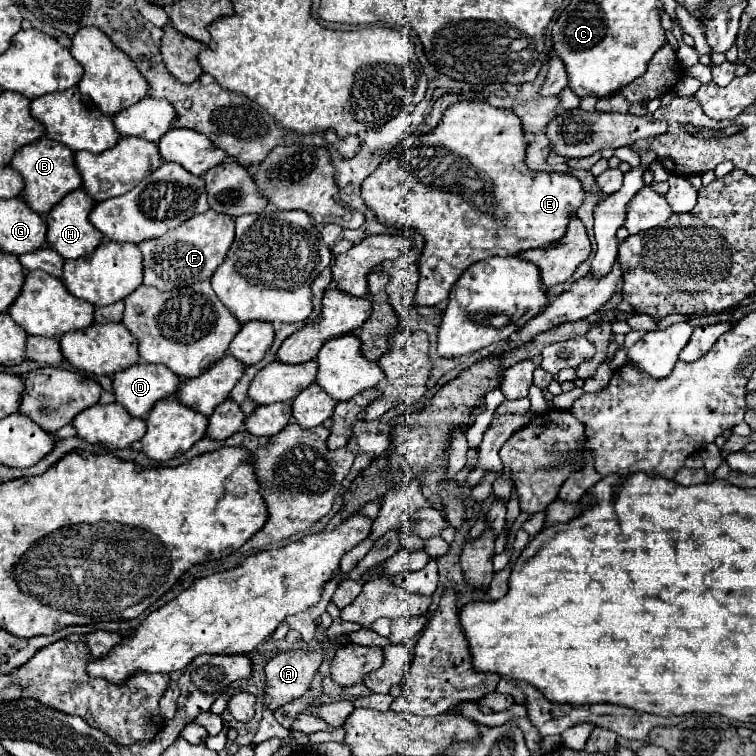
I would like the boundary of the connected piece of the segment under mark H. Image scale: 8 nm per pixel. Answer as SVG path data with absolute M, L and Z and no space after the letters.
M74 190L68 196L64 196L46 216L48 224L48 234L46 234L46 244L52 246L64 260L74 260L86 254L92 254L94 248L102 242L102 234L88 222L88 214L94 208L94 200L82 190Z

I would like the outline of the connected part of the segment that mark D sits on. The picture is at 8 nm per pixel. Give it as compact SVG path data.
M134 364L114 374L112 386L116 402L122 404L128 414L144 418L158 400L178 390L180 378L160 364Z

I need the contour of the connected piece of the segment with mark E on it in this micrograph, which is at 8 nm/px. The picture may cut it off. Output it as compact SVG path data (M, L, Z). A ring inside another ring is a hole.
M460 102L454 104L452 108L448 108L448 112L444 112L440 124L436 130L432 130L430 134L422 134L416 138L414 144L406 144L402 148L392 150L382 162L380 166L362 182L362 198L366 202L366 206L374 212L376 220L384 226L406 226L406 228L414 228L416 232L420 232L424 236L424 250L418 262L418 272L420 272L420 280L418 280L418 290L416 290L416 304L418 306L436 306L442 300L448 298L454 282L462 276L462 272L478 262L478 260L486 260L490 256L516 256L524 250L530 248L542 248L548 246L552 242L558 242L564 232L566 232L566 224L568 218L578 210L578 206L584 200L584 190L582 184L568 176L568 174L548 174L548 172L534 172L524 164L524 150L526 150L526 138L522 134L522 122L520 118L516 118L510 110L502 110L502 108L494 108L488 102Z

